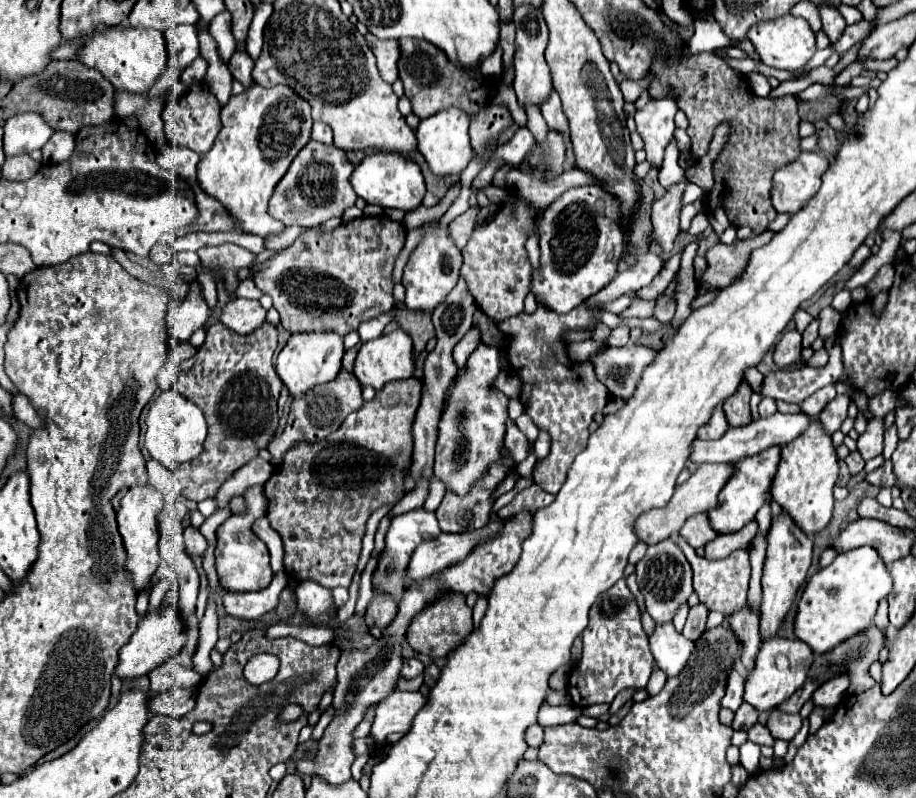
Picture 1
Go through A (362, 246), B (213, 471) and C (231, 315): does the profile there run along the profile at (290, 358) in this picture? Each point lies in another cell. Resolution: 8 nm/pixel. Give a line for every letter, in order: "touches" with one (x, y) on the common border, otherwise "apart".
A: touches (319, 330)
B: touches (277, 372)
C: apart

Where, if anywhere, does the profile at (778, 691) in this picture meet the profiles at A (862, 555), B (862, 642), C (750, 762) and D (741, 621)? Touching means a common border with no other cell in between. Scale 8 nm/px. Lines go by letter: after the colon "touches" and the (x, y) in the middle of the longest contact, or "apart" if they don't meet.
A: touches (806, 644)
B: touches (802, 683)
C: apart
D: touches (755, 658)

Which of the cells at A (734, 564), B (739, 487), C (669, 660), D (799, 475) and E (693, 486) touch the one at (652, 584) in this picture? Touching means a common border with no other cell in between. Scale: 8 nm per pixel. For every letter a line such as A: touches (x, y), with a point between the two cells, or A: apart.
A: touches (687, 561)
B: apart
C: touches (664, 621)
D: apart
E: touches (661, 540)

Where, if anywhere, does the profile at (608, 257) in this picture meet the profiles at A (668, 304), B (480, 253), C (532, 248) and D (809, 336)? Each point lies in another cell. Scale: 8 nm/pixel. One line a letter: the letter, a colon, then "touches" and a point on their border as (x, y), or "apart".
A: apart
B: touches (537, 224)
C: touches (539, 250)
D: apart

